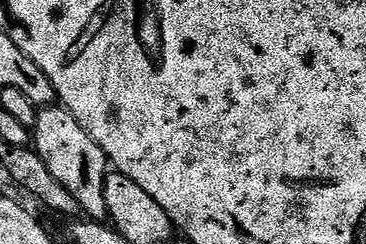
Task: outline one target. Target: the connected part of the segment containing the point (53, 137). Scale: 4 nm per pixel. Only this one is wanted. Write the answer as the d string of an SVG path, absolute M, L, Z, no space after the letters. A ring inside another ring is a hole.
M44 106L37 111L36 126L34 129L34 147L37 154L46 162L46 170L74 194L74 202L78 202L81 213L89 220L108 220L106 210L106 178L110 171L110 165L106 154L78 126L78 122L64 109L63 106Z

